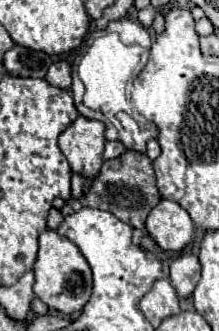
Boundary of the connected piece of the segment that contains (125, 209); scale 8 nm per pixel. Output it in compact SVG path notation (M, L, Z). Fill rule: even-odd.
M126 150L118 158L104 160L98 176L92 178L86 192L80 198L68 198L60 212L72 214L72 212L78 212L80 208L88 206L88 208L106 210L132 228L144 228L144 220L146 220L148 212L158 202L160 202L160 194L158 194L158 188L156 188L156 176L154 176L154 170L152 170L152 162L146 158L146 154Z

